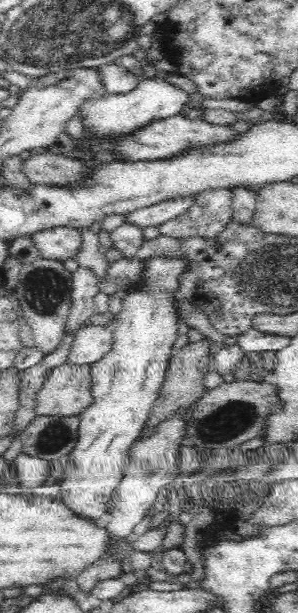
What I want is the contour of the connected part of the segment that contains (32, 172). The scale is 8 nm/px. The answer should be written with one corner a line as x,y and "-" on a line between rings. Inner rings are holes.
47,151
32,154
29,159
21,161
21,171
32,185
73,185
89,168
78,159
51,154

